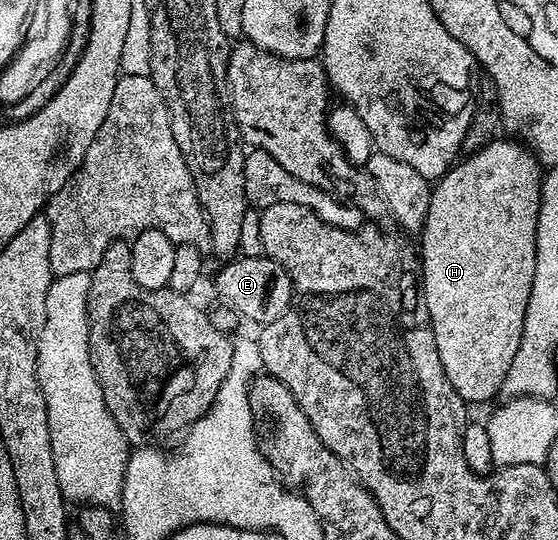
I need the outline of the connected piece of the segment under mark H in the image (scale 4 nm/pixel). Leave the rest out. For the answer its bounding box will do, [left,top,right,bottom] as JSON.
[421,138,541,406]

